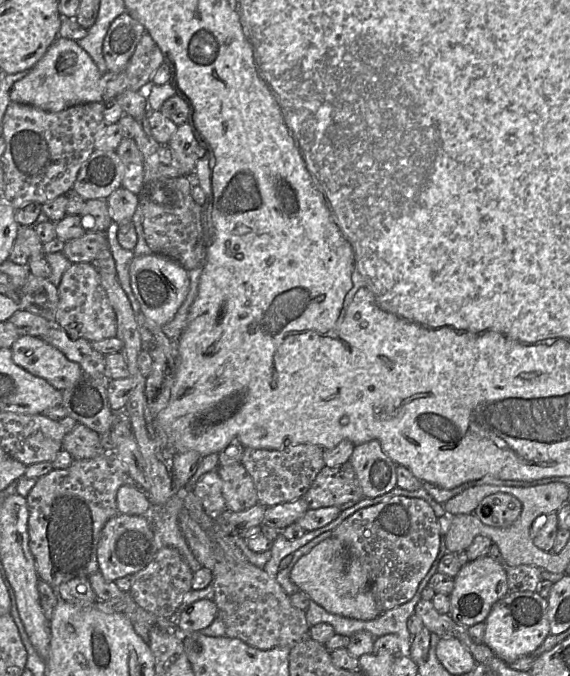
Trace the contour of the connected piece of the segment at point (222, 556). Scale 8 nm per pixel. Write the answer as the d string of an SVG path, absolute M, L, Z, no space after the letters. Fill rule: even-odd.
M211 538L214 550L213 601L218 607L218 617L226 626L226 636L240 639L252 647L270 650L275 647L292 649L309 636L305 611L295 608L276 578L252 563L235 563Z

